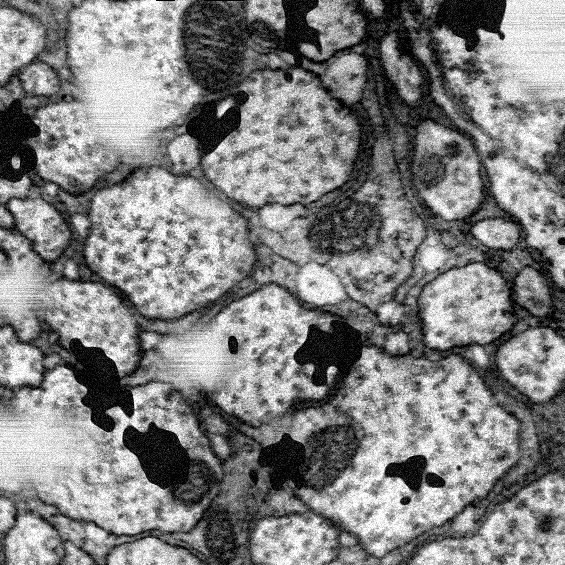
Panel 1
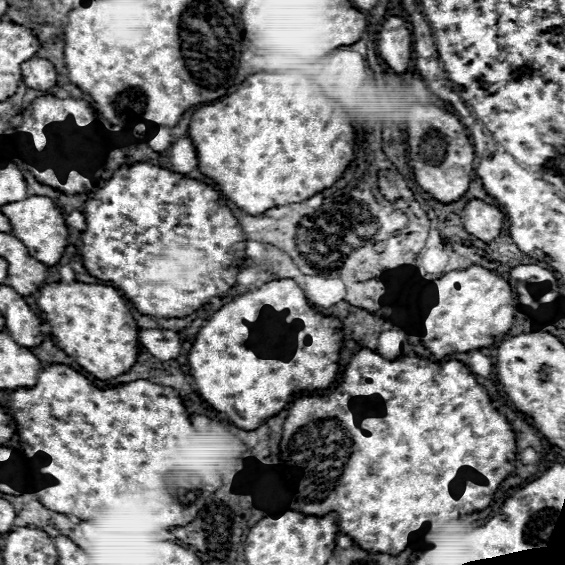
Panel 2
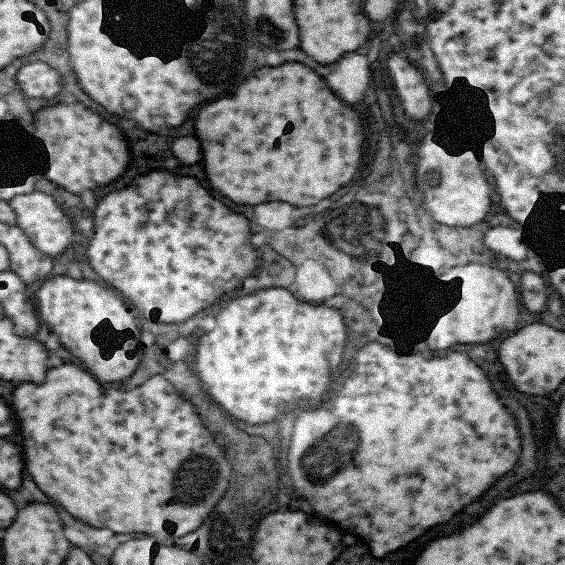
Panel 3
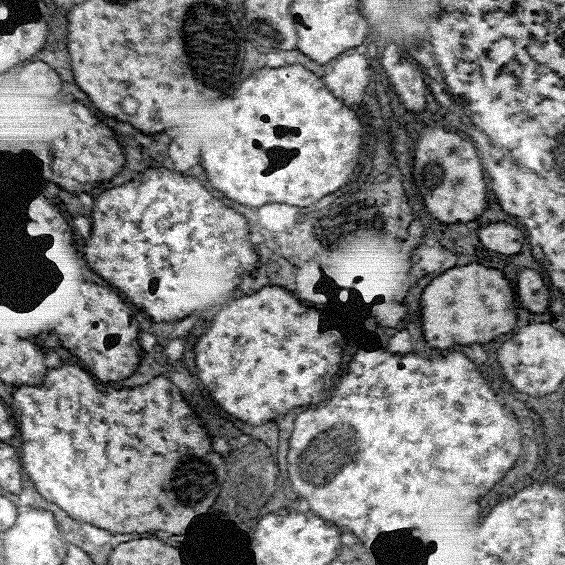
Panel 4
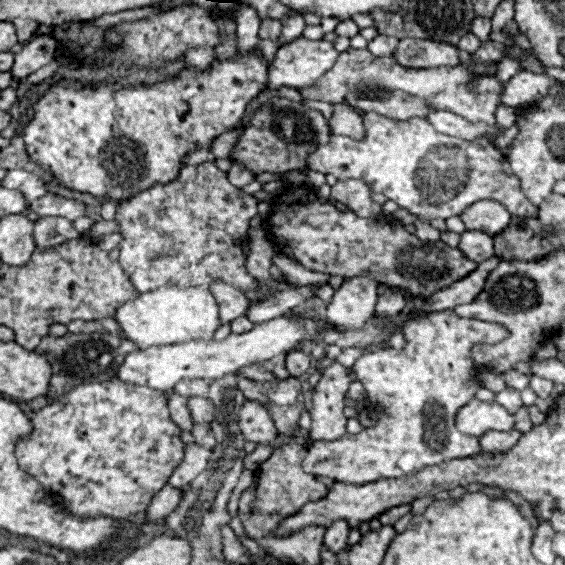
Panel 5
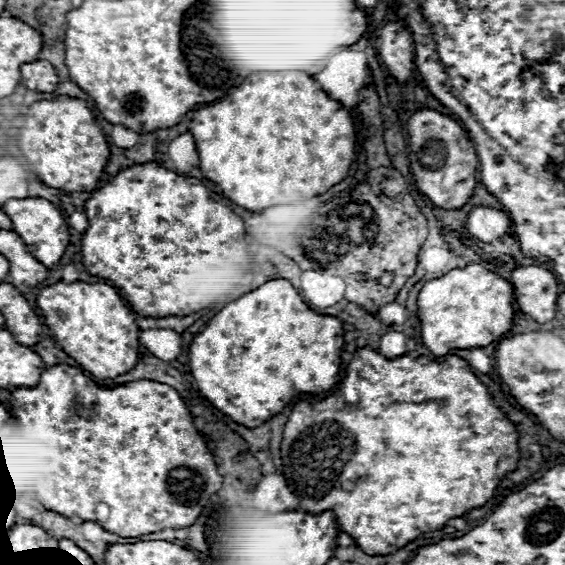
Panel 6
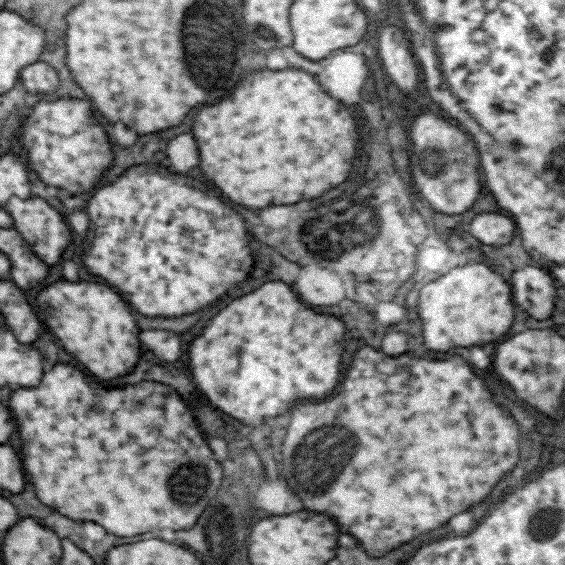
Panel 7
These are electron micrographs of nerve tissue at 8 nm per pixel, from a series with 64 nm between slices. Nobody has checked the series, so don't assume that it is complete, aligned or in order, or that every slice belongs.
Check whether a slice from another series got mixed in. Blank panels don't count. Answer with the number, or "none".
5

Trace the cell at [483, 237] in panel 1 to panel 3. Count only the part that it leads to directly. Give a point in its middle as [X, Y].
[505, 241]

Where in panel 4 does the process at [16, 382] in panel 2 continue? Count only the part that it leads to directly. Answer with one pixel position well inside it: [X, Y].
[18, 362]

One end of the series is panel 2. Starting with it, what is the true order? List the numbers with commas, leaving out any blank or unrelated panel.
2, 6, 7, 1, 4, 3

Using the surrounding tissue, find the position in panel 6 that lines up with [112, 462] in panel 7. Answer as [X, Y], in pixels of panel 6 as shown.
[112, 462]

